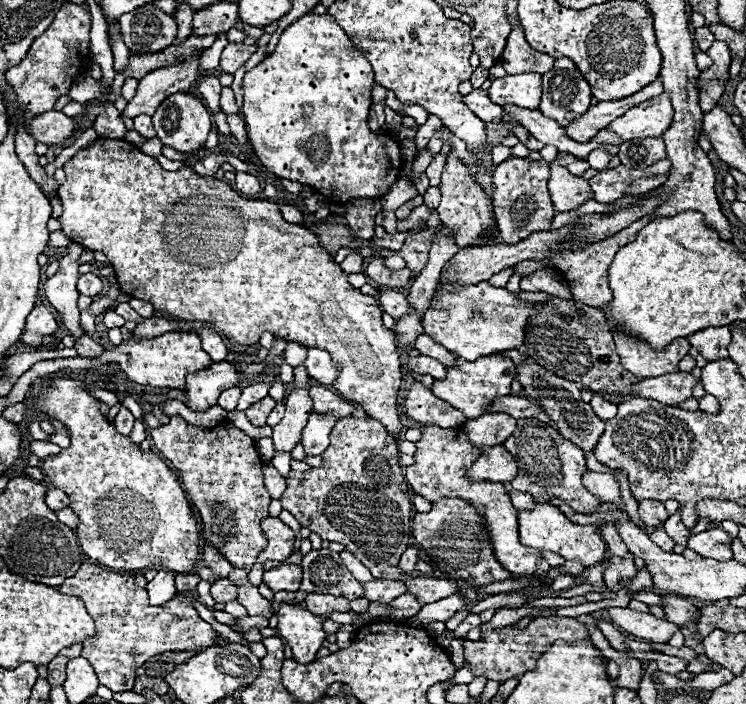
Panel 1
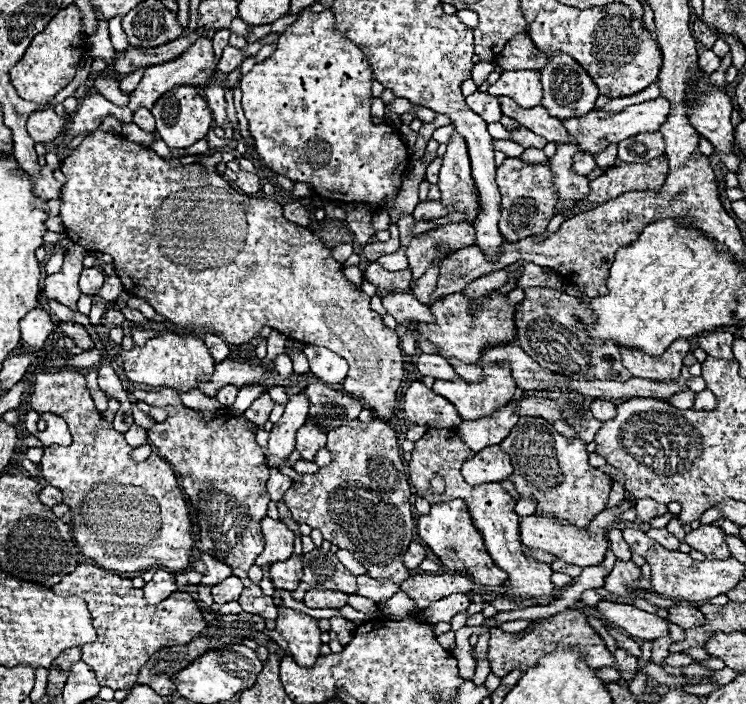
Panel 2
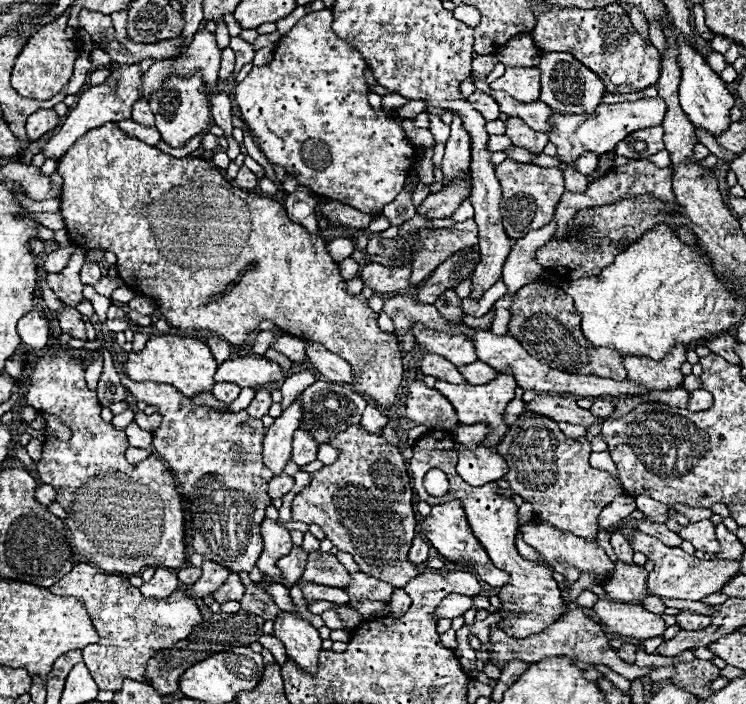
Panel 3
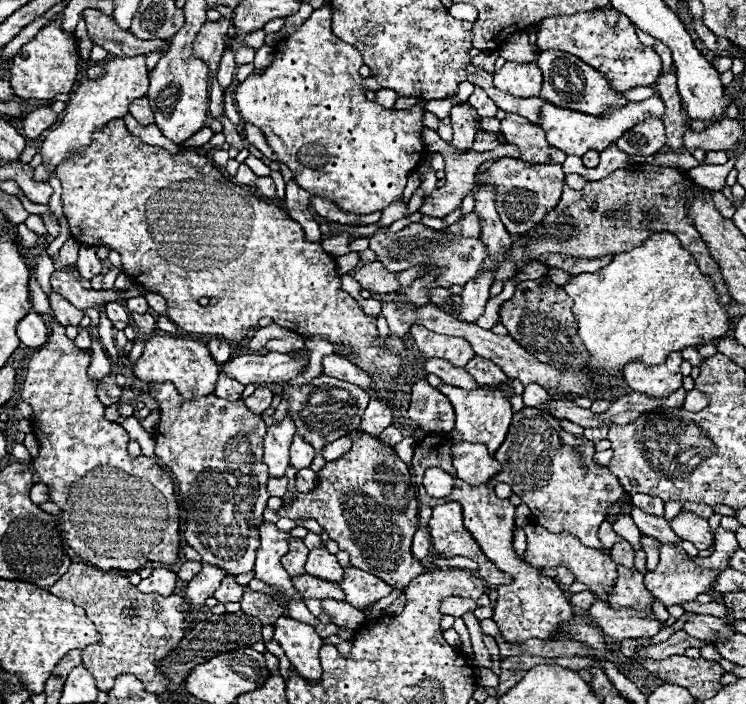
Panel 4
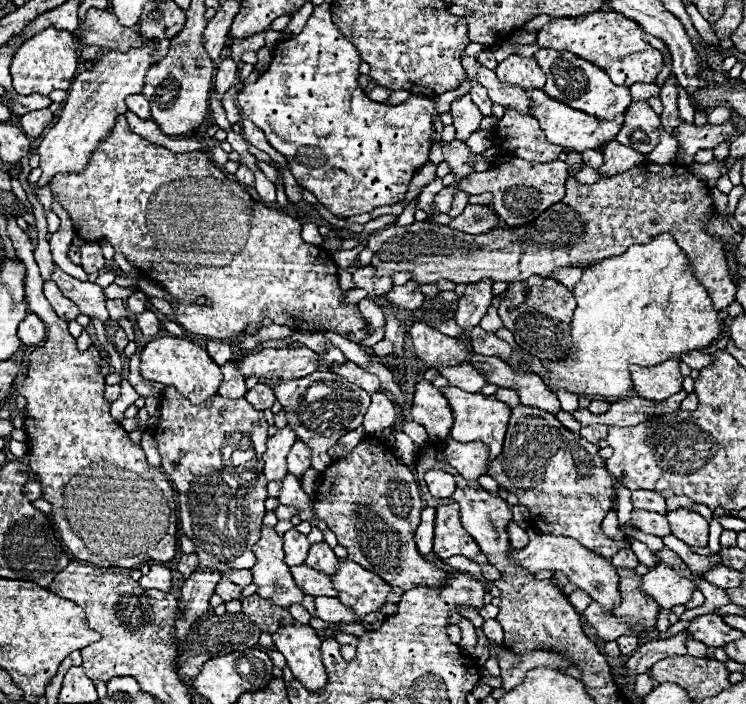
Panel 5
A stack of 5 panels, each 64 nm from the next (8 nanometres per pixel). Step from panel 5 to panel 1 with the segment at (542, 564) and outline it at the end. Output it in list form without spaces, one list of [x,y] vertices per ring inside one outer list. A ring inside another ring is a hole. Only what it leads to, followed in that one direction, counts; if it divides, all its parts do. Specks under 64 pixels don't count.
[[[536,502],[532,510],[518,514],[518,524],[520,524],[520,542],[524,546],[548,550],[564,556],[566,560],[580,560],[584,562],[584,566],[594,566],[604,560],[606,544],[602,542],[602,536],[598,536],[598,524],[588,526],[572,524],[556,506]]]

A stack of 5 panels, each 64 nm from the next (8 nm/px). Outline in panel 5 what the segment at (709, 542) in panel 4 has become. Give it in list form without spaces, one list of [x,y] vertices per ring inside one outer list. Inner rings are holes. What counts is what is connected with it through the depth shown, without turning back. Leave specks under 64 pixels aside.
[[[678,508],[674,512],[668,512],[668,522],[672,534],[688,546],[708,546],[708,522],[700,514],[686,508]]]

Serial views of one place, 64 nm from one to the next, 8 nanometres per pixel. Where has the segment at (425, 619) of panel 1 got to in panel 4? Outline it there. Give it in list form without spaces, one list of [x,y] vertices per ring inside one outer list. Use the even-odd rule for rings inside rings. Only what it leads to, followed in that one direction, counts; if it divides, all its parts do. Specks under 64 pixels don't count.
[[[448,596],[444,598],[444,602],[440,604],[440,612],[452,616],[452,612],[470,612],[476,610],[476,602],[470,598],[462,598],[462,596]]]

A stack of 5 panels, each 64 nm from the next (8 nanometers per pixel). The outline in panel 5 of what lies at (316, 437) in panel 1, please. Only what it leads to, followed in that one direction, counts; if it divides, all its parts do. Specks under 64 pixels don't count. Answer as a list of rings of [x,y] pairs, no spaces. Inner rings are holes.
[[[296,440],[288,454],[288,472],[300,478],[308,468],[310,468],[310,448]]]

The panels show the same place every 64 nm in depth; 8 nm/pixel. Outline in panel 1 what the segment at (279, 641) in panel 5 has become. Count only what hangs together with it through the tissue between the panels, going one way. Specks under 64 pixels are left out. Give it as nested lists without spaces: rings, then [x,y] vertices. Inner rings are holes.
[[[282,604],[276,616],[276,630],[292,648],[294,660],[300,664],[314,662],[316,652],[326,640],[326,632],[322,630],[322,618],[310,614],[300,604]]]

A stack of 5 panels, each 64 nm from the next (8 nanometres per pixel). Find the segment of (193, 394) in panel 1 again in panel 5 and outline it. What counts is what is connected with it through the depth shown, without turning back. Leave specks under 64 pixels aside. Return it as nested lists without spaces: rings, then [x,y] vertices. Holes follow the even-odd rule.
[[[300,346],[284,350],[266,348],[262,352],[248,354],[236,362],[238,362],[238,372],[244,378],[256,376],[260,382],[276,382],[282,378],[304,378],[318,368],[326,370],[332,362],[342,364],[346,362],[346,358],[336,346],[330,346],[322,362],[318,362],[318,354],[314,354],[310,348]]]

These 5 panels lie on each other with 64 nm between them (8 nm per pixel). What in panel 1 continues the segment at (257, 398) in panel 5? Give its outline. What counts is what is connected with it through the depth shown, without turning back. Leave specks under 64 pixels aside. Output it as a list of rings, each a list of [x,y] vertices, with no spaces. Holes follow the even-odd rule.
[[[266,396],[266,398],[262,398],[260,402],[252,404],[252,406],[246,410],[246,416],[248,416],[250,424],[252,424],[252,426],[264,426],[264,424],[266,424],[266,418],[268,418],[268,414],[272,412],[274,406],[276,406],[276,400],[272,400],[270,396]]]

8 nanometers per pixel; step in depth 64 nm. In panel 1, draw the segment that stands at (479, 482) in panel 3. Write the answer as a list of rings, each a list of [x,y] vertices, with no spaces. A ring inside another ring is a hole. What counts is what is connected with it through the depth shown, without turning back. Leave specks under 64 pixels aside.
[[[490,446],[472,464],[468,476],[488,482],[512,482],[518,476],[518,466],[504,446]]]

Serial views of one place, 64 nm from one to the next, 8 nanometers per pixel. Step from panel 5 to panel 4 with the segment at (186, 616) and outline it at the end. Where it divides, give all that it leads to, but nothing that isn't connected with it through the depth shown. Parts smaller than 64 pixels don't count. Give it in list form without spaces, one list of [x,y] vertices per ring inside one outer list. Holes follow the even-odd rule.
[[[202,566],[200,574],[194,576],[186,586],[186,600],[192,604],[194,610],[200,610],[204,606],[204,600],[218,590],[222,578],[226,576],[224,570],[218,570],[218,566]]]

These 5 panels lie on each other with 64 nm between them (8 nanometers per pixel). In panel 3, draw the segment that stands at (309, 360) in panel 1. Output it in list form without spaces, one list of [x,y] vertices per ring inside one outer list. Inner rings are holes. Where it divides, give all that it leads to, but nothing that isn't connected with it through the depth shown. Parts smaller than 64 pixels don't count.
[[[306,342],[306,356],[322,378],[332,380],[332,382],[346,382],[346,384],[350,382],[350,378],[352,378],[350,364],[344,358],[340,358],[338,354],[332,354],[330,350],[326,350],[320,344]]]

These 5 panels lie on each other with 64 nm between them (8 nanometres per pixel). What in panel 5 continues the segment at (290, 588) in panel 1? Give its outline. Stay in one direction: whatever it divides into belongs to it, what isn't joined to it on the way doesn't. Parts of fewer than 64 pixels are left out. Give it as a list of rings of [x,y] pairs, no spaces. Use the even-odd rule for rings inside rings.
[[[294,528],[284,534],[284,552],[286,552],[286,566],[300,566],[306,560],[310,550],[310,542],[304,534],[298,534]]]

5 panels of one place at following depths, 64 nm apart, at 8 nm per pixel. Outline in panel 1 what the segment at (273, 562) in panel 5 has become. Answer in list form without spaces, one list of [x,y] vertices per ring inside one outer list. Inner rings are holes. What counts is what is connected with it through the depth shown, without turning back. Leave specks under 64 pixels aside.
[[[274,516],[262,518],[262,530],[268,538],[268,546],[262,550],[262,554],[258,554],[258,562],[260,564],[268,560],[284,562],[292,552],[294,532],[280,518],[274,518]]]

